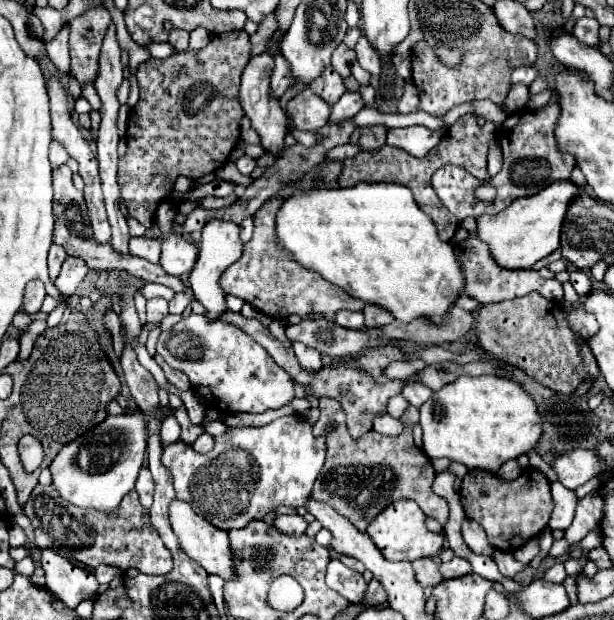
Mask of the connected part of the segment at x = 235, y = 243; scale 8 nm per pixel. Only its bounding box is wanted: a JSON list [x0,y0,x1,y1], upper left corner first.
[190,220,242,320]

